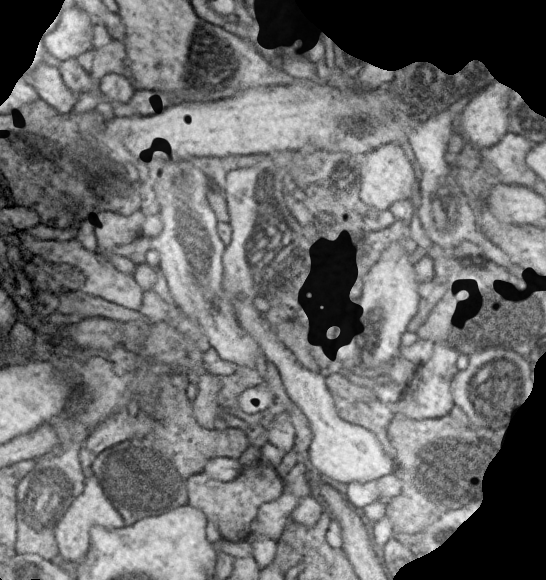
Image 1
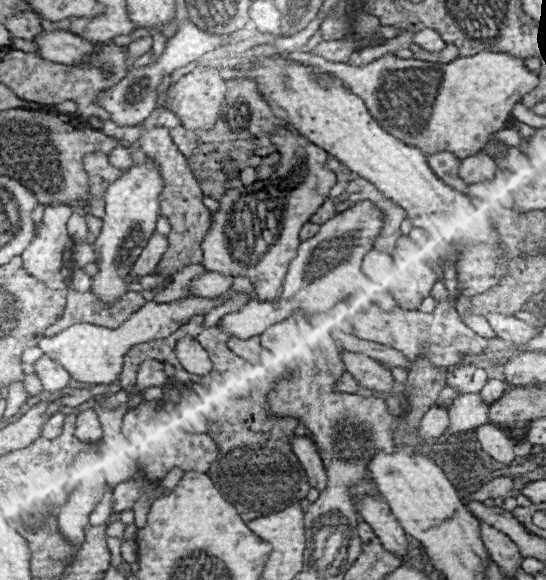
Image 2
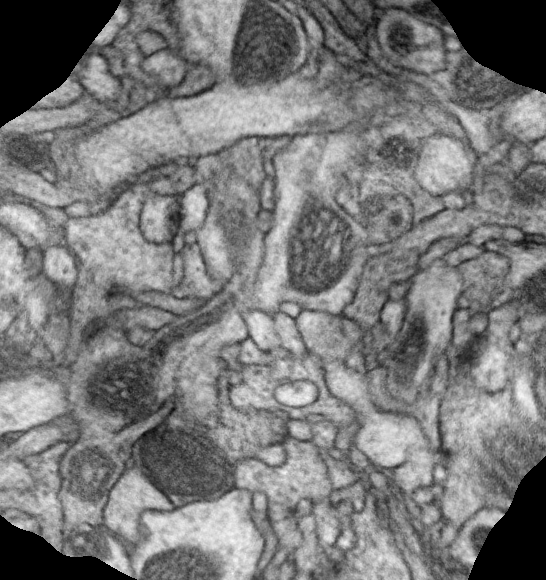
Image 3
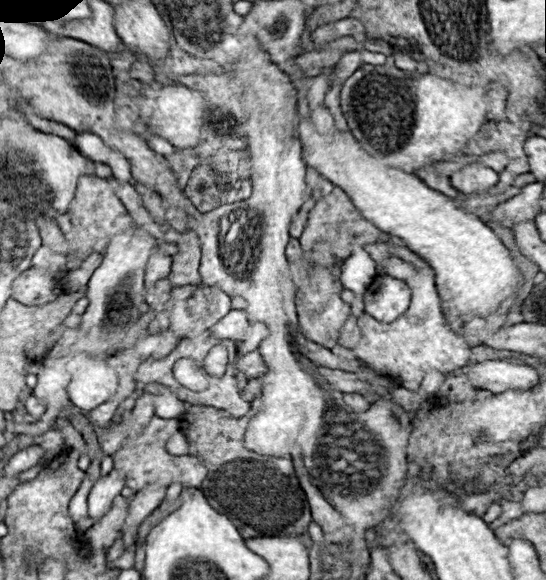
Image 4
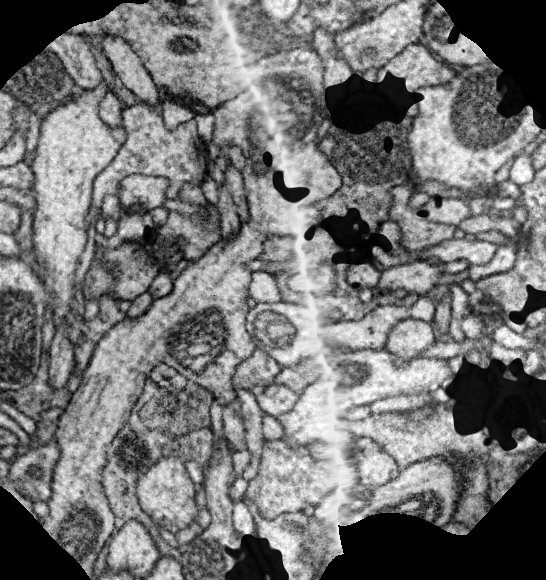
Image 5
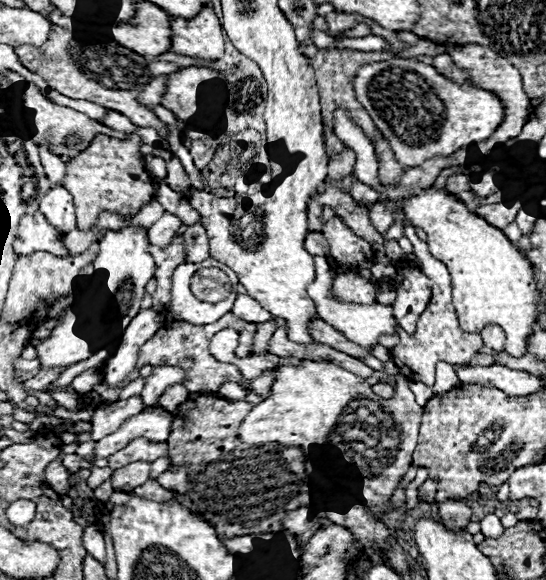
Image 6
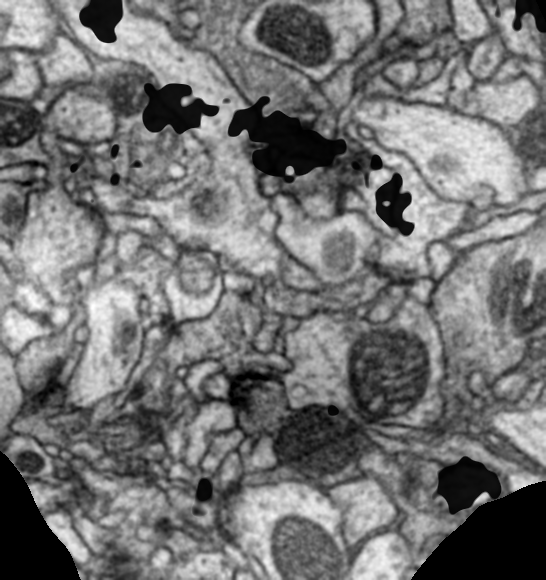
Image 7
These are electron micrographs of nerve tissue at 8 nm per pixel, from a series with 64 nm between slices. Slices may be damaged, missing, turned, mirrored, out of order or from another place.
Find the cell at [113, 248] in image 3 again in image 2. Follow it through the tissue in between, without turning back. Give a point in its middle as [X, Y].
[445, 335]

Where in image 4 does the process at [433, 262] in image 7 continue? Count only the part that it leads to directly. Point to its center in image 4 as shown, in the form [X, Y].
[432, 382]

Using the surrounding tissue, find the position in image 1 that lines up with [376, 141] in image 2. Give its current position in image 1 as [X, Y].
[215, 119]

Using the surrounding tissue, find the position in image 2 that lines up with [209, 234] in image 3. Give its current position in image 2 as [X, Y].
[348, 276]

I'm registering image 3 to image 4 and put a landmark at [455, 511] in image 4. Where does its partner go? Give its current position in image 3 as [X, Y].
[2, 391]

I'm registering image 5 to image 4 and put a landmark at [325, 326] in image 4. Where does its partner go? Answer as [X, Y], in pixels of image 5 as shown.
[199, 221]

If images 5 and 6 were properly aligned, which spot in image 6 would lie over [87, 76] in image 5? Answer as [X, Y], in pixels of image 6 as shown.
[533, 342]

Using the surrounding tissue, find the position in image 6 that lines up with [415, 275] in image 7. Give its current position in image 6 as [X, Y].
[420, 379]

